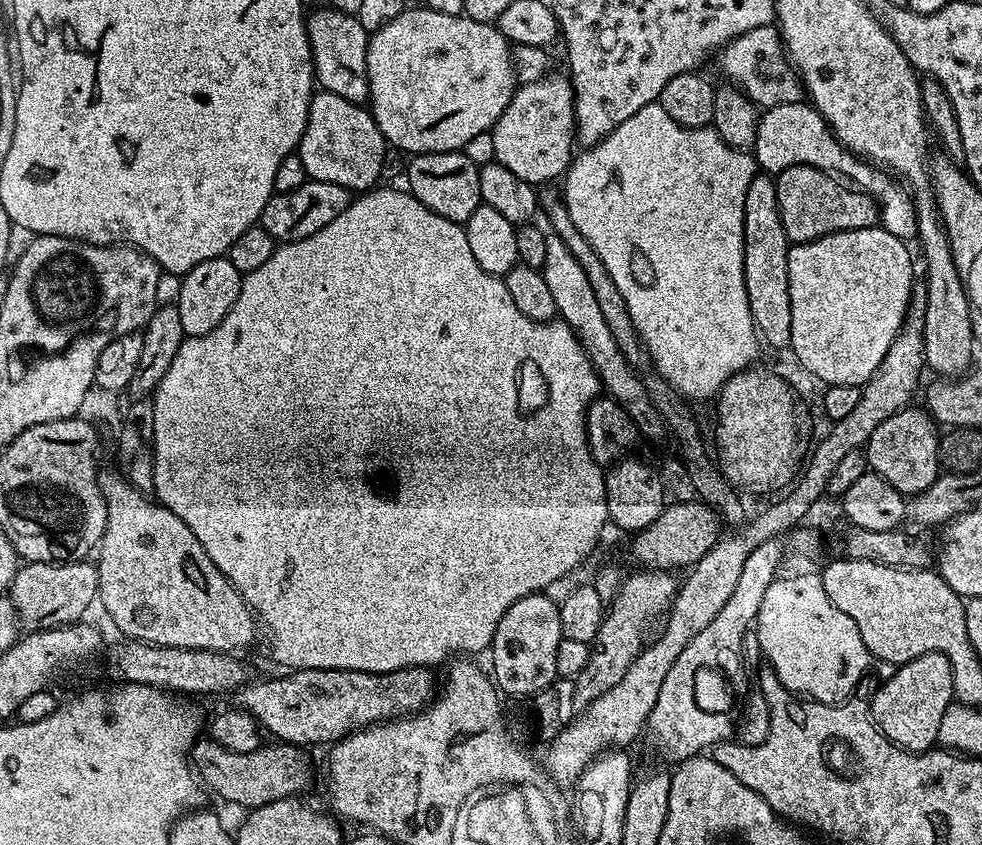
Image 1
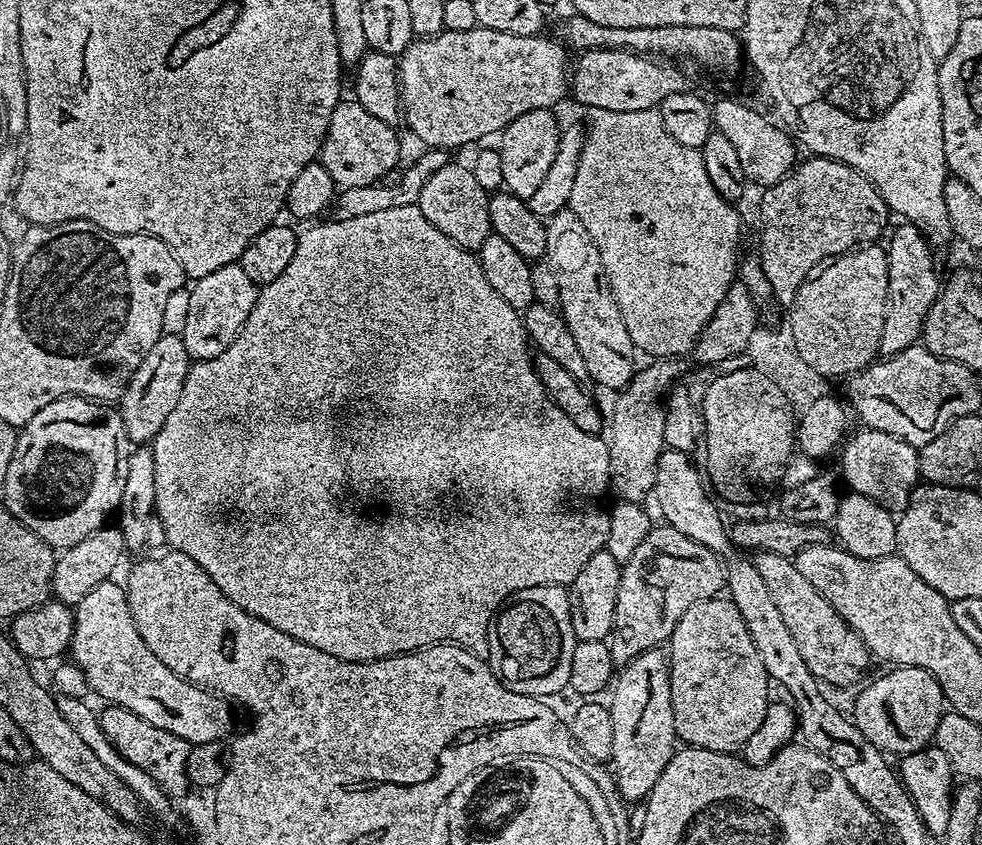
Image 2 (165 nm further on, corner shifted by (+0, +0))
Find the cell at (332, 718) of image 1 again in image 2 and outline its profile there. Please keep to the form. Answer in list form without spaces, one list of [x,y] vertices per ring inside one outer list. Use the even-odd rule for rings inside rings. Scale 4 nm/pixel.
[[[104,580],[75,604],[71,663],[86,674],[89,689],[97,692],[104,702],[122,706],[152,726],[178,734],[189,746],[223,741],[223,736],[232,728],[233,705],[225,697],[192,684],[180,673],[170,670],[142,642],[142,634],[138,634],[138,626],[130,618],[127,591],[114,581]]]

